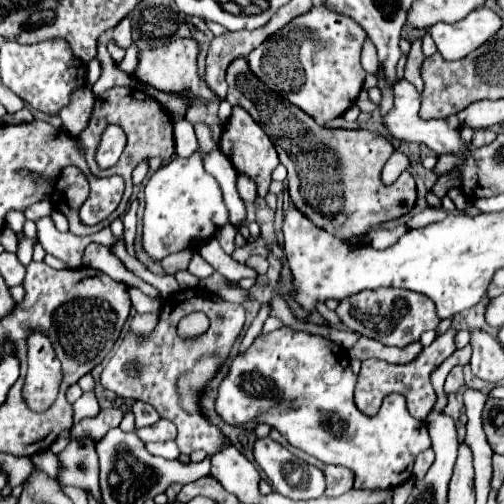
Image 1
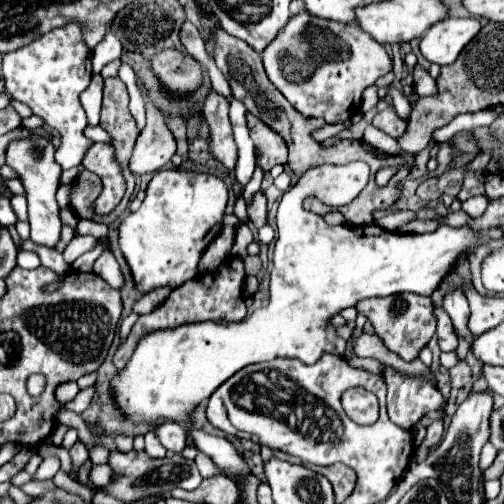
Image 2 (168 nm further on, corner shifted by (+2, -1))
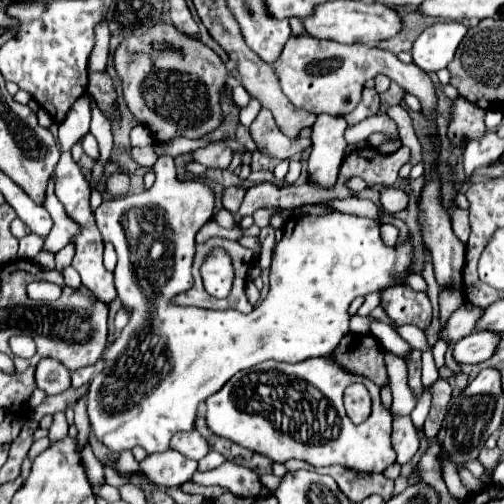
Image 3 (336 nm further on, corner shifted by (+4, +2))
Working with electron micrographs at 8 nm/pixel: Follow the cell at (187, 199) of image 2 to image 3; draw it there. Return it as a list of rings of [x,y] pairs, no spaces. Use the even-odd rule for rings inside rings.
[[[161,155],[157,159],[157,163],[153,165],[153,171],[157,175],[155,183],[151,189],[139,193],[139,195],[123,195],[117,199],[105,199],[99,207],[97,207],[97,227],[101,229],[103,241],[109,241],[115,245],[119,263],[115,267],[115,287],[117,287],[117,297],[123,303],[123,309],[129,315],[127,325],[123,327],[123,331],[119,333],[119,337],[107,345],[105,353],[103,353],[103,371],[99,371],[89,385],[87,391],[87,415],[89,415],[89,423],[91,429],[95,433],[95,437],[107,447],[111,449],[111,453],[123,453],[127,449],[133,447],[143,447],[147,453],[161,453],[165,449],[169,449],[169,441],[177,431],[193,431],[193,421],[197,415],[197,405],[201,401],[205,401],[209,395],[217,393],[237,371],[241,369],[249,369],[257,363],[263,363],[267,359],[275,359],[275,361],[287,361],[287,363],[297,363],[297,361],[305,361],[309,357],[327,357],[333,353],[333,349],[339,345],[341,337],[345,337],[345,333],[349,331],[349,305],[355,297],[359,295],[367,295],[373,293],[381,287],[387,287],[393,283],[393,277],[403,277],[411,271],[411,261],[413,261],[413,249],[411,243],[405,241],[399,247],[387,247],[379,235],[379,221],[373,221],[369,217],[357,217],[357,215],[349,215],[349,213],[341,213],[341,211],[331,211],[325,215],[297,215],[287,219],[283,233],[285,237],[281,239],[281,243],[275,245],[275,255],[271,261],[271,289],[265,301],[261,301],[249,315],[241,315],[233,309],[223,309],[223,311],[209,311],[209,309],[197,309],[197,307],[179,307],[175,305],[171,299],[181,292],[189,290],[193,286],[192,263],[193,255],[195,255],[195,235],[197,231],[213,217],[213,191],[201,183],[201,181],[179,181],[177,179],[177,171],[175,171],[175,161],[171,155]],[[157,283],[165,283],[161,287],[157,287]],[[165,343],[165,349],[159,353],[157,345]],[[163,357],[167,361],[167,367],[163,367]]]

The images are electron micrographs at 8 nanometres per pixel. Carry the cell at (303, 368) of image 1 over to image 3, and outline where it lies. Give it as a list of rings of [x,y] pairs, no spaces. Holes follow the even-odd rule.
[[[317,357],[301,363],[277,363],[277,361],[263,361],[251,369],[243,369],[233,377],[233,381],[225,383],[225,389],[219,389],[207,401],[207,427],[233,443],[251,449],[269,457],[273,463],[285,463],[289,459],[301,459],[309,465],[343,465],[353,471],[365,473],[381,473],[387,465],[395,463],[395,453],[391,447],[391,413],[381,407],[379,389],[361,375],[351,375],[349,371],[341,369],[335,361],[327,357]],[[351,383],[363,383],[373,401],[373,411],[367,421],[361,425],[353,425],[349,417],[343,413],[343,391]]]

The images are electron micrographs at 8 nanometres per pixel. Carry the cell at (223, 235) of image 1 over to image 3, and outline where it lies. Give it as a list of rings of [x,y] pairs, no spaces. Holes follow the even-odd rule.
[[[237,185],[237,187],[225,187],[223,197],[221,197],[223,207],[229,209],[231,213],[237,213],[237,209],[239,209],[241,203],[243,203],[245,193],[247,193],[247,187],[243,187],[243,185]]]

